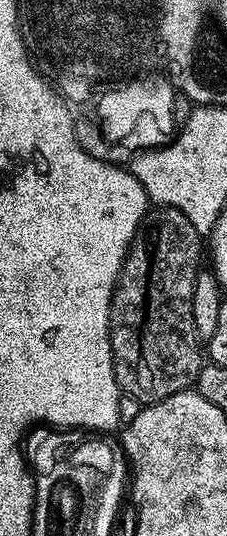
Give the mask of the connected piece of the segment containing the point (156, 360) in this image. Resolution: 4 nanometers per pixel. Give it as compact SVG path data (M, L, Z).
M161 207L157 209L157 212L155 211L156 210L142 223L141 228L138 229L137 235L133 239L133 244L129 246L129 252L124 255L121 265L121 276L115 280L113 312L107 322L109 332L111 333L113 364L115 365L115 373L117 374L117 384L121 386L122 392L124 392L126 396L134 395L139 401L138 404L141 405L157 403L160 399L166 399L180 391L190 390L190 388L196 384L203 366L203 340L197 335L195 317L191 311L191 301L195 293L197 272L202 270L203 267L203 263L201 263L201 243L203 243L203 236L195 229L195 225L191 225L191 221L187 221L187 217L183 217L181 211L176 211L173 207Z

